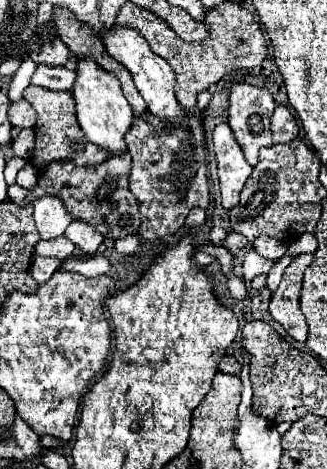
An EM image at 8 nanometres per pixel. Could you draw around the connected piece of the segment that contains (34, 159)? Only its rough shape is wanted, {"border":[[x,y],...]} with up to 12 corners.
{"border":[[29,85],[37,111],[31,163],[99,165],[69,91]]}

